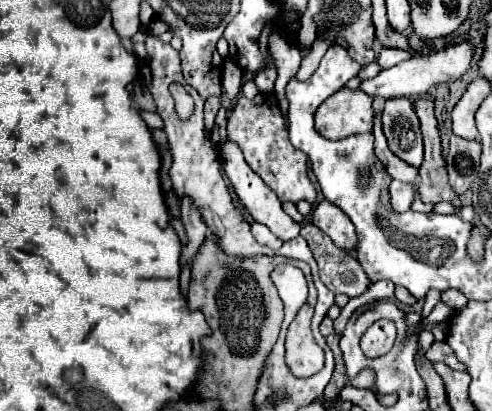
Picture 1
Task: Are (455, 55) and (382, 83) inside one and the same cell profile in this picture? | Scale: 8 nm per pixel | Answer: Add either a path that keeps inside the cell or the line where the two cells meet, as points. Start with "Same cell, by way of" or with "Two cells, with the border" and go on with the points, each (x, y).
Same cell, by way of (417, 70)

